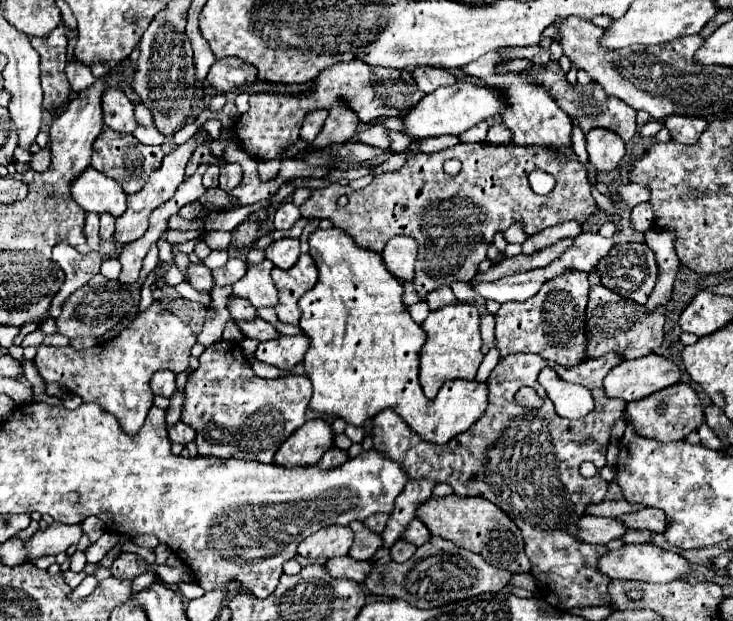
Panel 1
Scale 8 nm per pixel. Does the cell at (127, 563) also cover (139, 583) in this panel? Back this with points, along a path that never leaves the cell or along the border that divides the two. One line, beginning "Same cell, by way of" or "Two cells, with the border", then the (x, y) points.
Two cells, with the border (132, 581), (141, 574), (144, 574), (145, 572), (152, 572), (152, 574), (154, 574), (154, 578), (156, 578), (155, 581)

